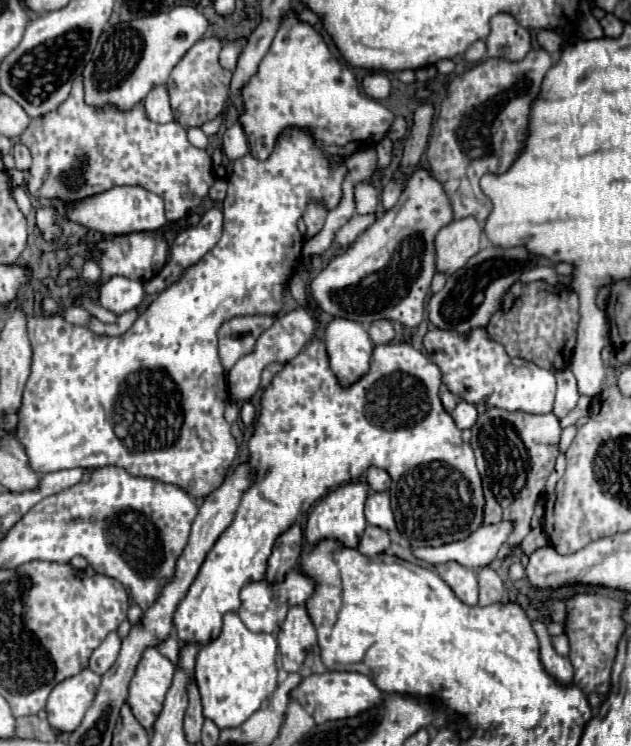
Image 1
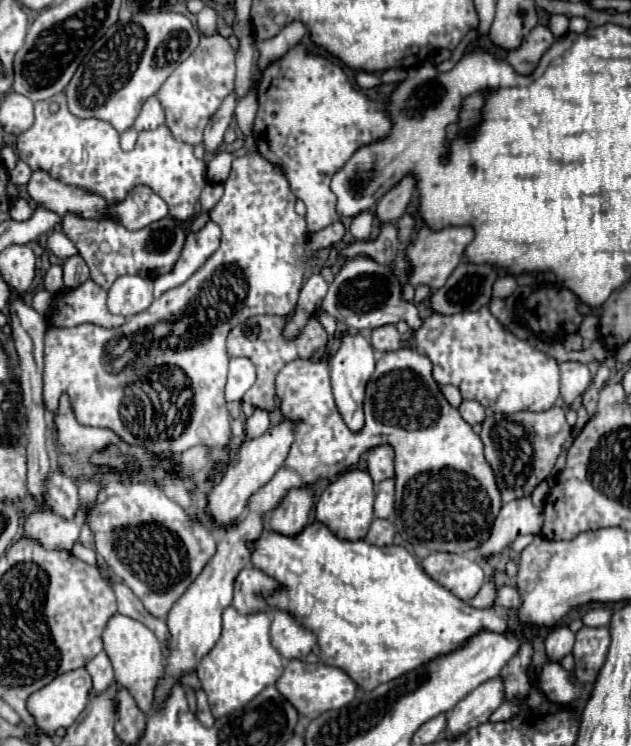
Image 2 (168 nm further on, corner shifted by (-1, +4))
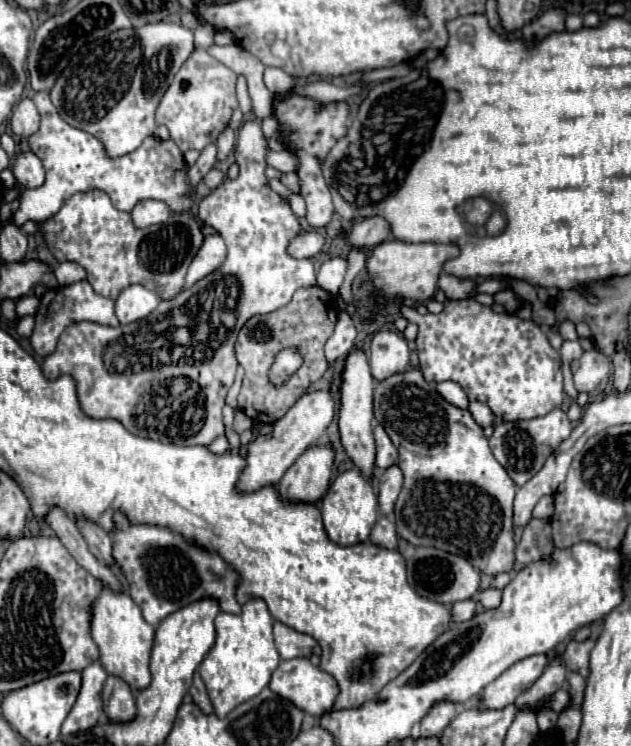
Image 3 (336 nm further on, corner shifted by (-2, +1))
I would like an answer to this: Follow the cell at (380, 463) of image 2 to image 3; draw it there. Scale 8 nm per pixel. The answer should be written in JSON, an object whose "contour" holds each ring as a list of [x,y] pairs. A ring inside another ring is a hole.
{"contour":[[[382,426],[374,428],[374,438],[376,438],[376,468],[386,470],[398,464],[398,450]]]}

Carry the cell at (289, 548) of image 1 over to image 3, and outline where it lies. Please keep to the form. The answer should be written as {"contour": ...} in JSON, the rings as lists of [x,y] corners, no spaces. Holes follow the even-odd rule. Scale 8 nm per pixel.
{"contour":[[[310,446],[284,474],[278,494],[286,502],[318,502],[330,484],[334,452],[326,446]]]}

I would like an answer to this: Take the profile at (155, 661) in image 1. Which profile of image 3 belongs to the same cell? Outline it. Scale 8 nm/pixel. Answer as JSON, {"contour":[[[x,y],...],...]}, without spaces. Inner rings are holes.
{"contour":[[[104,590],[92,606],[92,638],[100,648],[100,664],[108,674],[122,678],[134,692],[150,686],[150,652],[156,630],[144,622],[140,608],[128,594]]]}

